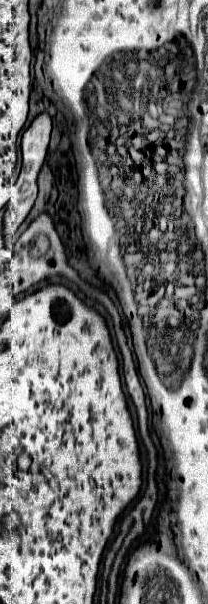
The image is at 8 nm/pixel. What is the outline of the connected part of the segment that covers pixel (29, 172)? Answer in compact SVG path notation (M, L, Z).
M41 113L33 119L21 137L21 173L19 179L37 179L48 154L51 139L51 117Z

